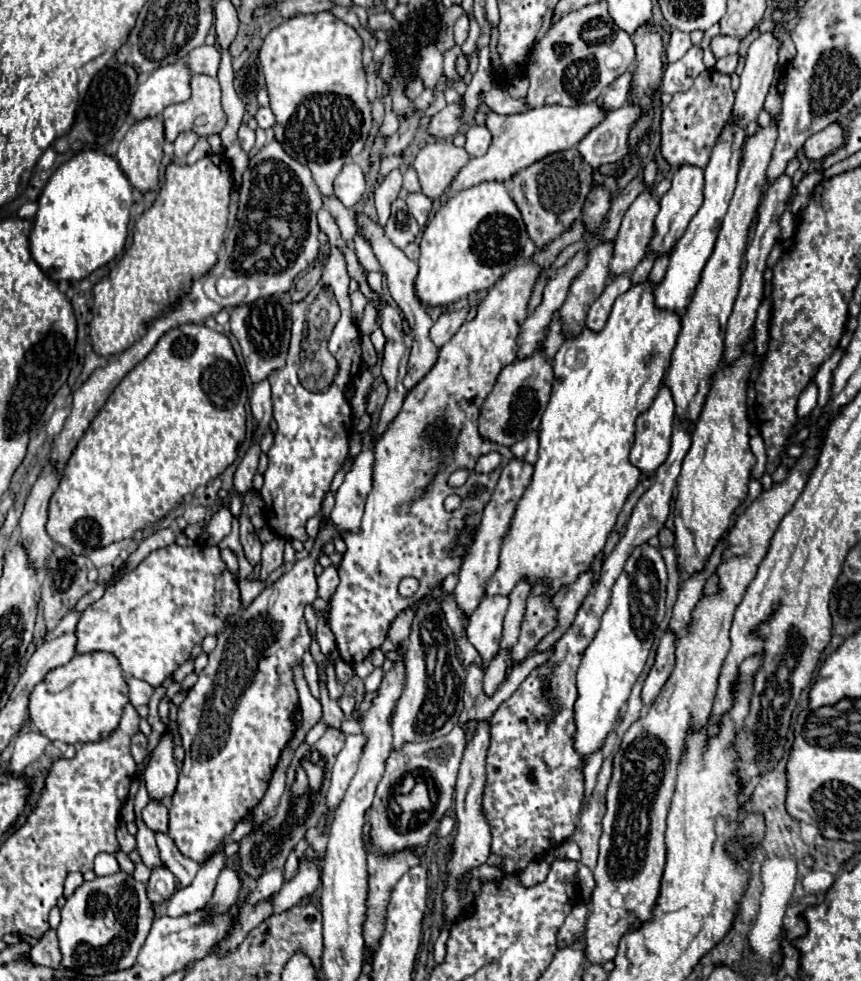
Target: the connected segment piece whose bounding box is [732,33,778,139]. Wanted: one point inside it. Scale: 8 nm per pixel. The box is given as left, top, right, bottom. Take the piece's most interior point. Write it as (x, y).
(760, 68)

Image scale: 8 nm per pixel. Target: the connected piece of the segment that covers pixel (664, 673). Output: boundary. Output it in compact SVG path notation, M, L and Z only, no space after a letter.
M666 631L664 637L660 639L660 645L656 651L656 661L642 687L644 705L652 705L652 701L656 699L656 695L660 693L662 685L668 681L668 677L674 669L674 639L676 639L676 635L672 635L670 631Z

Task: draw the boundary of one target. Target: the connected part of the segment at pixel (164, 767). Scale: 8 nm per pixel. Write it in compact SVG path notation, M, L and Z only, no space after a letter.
M168 733L162 737L160 745L152 753L150 763L146 767L144 781L152 801L166 803L174 795L176 783L178 783L178 769L174 765L172 737Z

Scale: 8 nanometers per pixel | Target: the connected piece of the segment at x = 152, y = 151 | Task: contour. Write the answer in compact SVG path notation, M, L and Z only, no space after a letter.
M146 117L136 121L124 139L120 141L116 159L128 181L140 189L142 193L152 191L158 187L158 171L160 171L160 161L162 161L162 145L164 145L164 123L160 117Z

